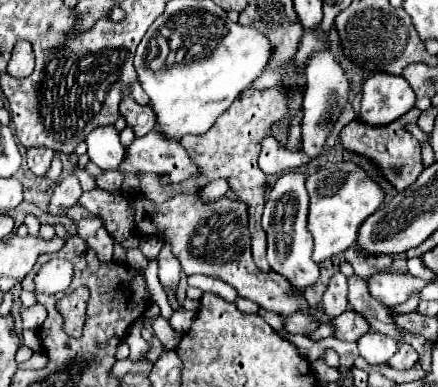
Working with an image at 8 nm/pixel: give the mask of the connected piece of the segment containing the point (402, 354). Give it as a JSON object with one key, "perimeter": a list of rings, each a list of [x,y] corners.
{"perimeter":[[[399,344],[397,354],[389,360],[389,366],[395,370],[409,370],[417,364],[417,352],[409,344]]]}

